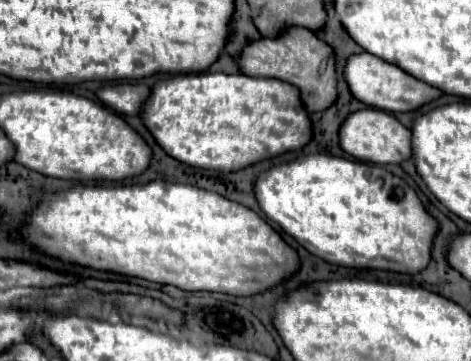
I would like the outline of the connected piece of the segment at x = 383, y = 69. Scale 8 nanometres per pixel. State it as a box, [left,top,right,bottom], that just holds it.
[344,53,442,111]

